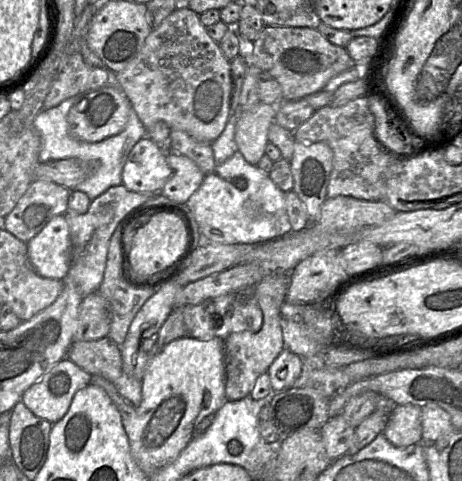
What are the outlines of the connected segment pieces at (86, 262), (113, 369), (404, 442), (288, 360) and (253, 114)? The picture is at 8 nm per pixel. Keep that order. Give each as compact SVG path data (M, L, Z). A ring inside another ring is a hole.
M121 184L108 188L92 200L86 213L67 212L65 217L70 232L71 264L67 275L62 280L63 284L73 284L83 298L98 291L104 276L110 238L117 225L157 194L162 193L133 192Z
M108 336L92 341L73 341L66 357L89 374L103 376L111 382L123 373L120 346Z
M394 405L383 434L396 447L408 447L422 439L421 408L416 405Z
M284 348L267 370L273 393L293 387L303 371L303 358Z
M259 103L242 110L235 127L238 151L251 165L257 166L268 142L268 131L275 122L277 106Z

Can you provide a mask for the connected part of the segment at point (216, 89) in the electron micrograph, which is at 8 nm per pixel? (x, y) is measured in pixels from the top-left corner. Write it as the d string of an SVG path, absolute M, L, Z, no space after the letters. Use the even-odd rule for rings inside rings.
M184 8L176 9L159 26L153 27L141 51L116 77L145 127L163 121L197 141L212 143L231 115L230 63L219 43L208 35L199 15Z

